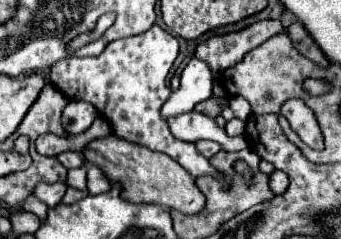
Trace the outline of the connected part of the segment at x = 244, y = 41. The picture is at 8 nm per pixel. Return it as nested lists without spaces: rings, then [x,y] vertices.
[[[262,20],[244,28],[242,32],[212,36],[196,48],[196,58],[204,60],[212,68],[212,74],[220,74],[222,70],[238,64],[250,48],[260,46],[284,30],[286,28],[278,20]]]

